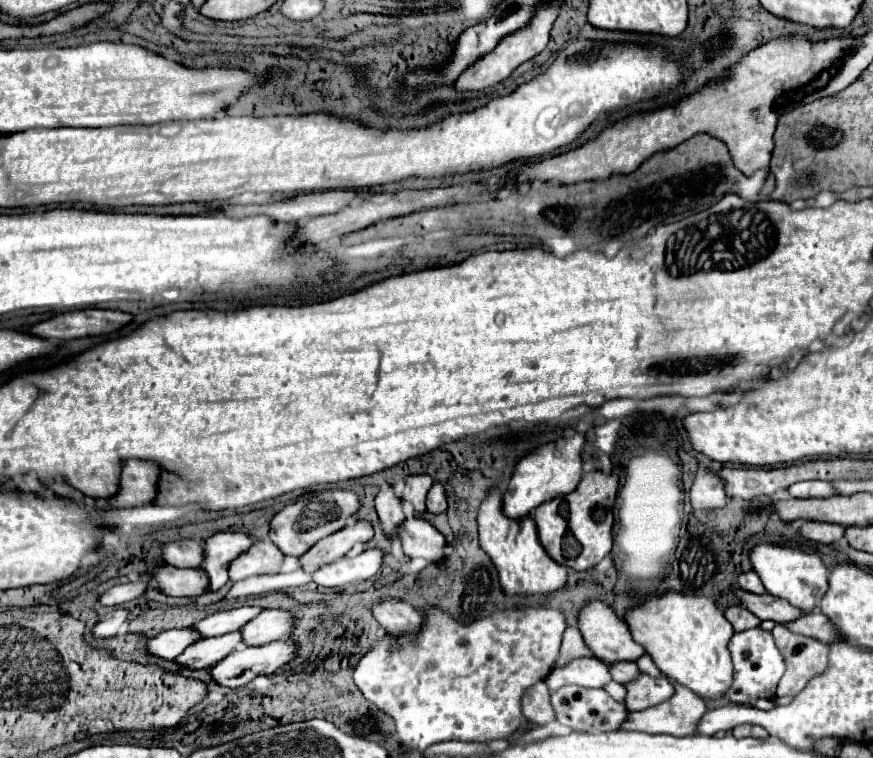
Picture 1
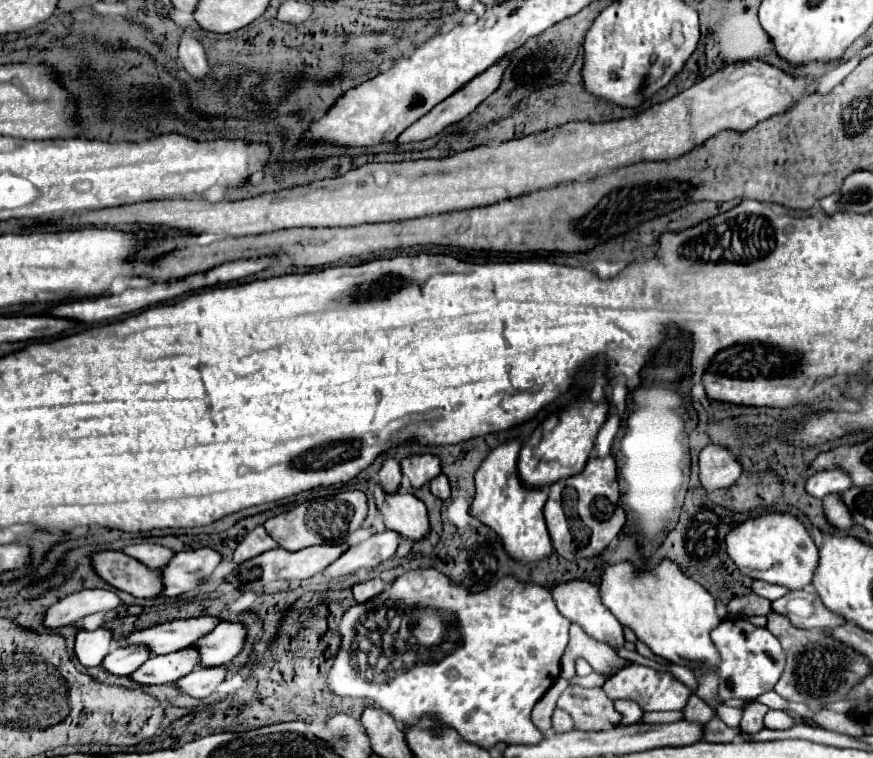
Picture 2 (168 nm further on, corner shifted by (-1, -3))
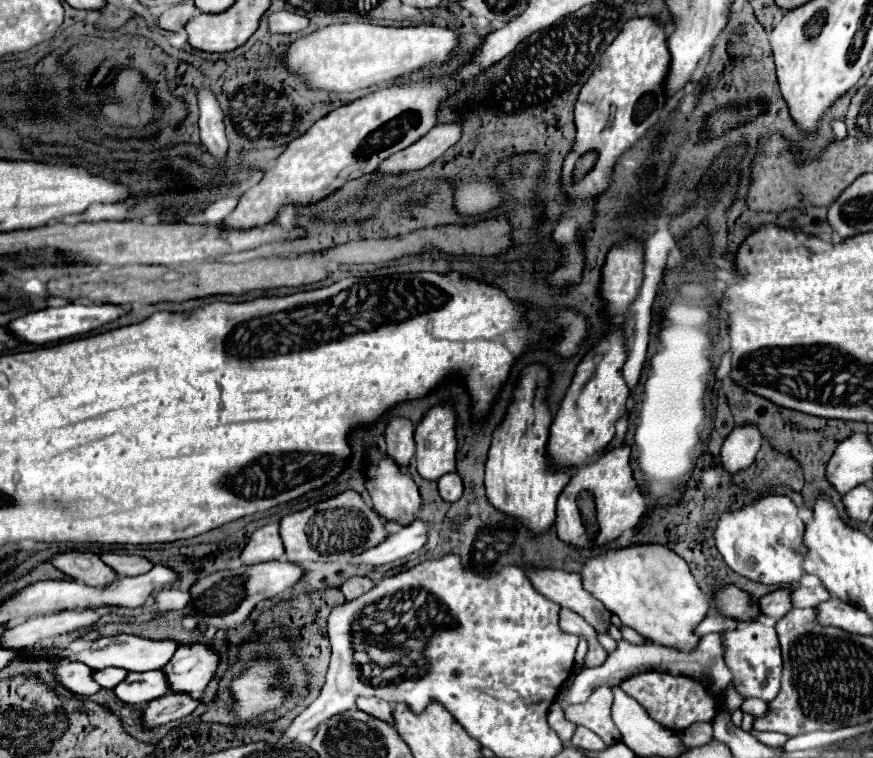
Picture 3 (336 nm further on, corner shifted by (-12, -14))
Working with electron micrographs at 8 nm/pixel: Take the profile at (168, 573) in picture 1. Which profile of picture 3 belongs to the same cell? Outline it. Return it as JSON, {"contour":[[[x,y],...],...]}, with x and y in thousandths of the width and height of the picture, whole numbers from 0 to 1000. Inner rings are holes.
{"contour":[[[107,728],[65,731],[63,736],[58,736],[58,744],[63,744],[84,765],[93,765],[95,770],[111,776],[116,776],[116,770],[129,770],[129,765],[134,765],[134,755],[125,749],[113,731]]]}

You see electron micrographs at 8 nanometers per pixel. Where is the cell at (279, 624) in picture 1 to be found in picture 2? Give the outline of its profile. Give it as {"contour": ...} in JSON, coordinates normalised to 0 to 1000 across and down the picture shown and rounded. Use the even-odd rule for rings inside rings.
{"contour":[[[250,822],[241,835],[231,838],[222,854],[229,861],[229,880],[259,877],[279,851],[282,832],[275,822]]]}

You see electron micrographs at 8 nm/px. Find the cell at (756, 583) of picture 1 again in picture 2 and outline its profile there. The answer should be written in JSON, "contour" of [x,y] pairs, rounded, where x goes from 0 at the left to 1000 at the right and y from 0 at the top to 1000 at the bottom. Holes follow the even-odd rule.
{"contour":[[[864,766],[861,780],[882,790],[882,793],[887,793],[887,790],[893,790],[896,785],[900,785],[905,777],[898,774],[898,772],[884,772],[884,769],[877,769],[877,766]]]}

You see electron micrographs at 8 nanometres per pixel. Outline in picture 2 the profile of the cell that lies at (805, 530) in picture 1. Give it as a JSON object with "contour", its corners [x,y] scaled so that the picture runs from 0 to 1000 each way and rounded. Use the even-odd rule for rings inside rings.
{"contour":[[[946,653],[944,656],[944,677],[946,677],[946,685],[964,701],[971,701],[978,693],[974,672],[969,669],[969,664],[964,661],[962,653]]]}

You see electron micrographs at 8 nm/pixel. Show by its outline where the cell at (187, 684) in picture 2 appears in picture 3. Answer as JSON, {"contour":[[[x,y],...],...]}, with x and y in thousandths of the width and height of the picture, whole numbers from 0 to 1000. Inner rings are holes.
{"contour":[[[194,913],[184,921],[168,926],[168,931],[164,934],[164,950],[166,950],[166,958],[171,960],[184,958],[196,950],[216,945],[226,931],[228,931],[228,923],[221,921],[219,916],[212,918],[210,913]]]}

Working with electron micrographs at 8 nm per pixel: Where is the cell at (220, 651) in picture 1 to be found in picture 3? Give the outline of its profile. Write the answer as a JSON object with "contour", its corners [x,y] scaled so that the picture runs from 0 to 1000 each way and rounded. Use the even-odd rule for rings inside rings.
{"contour":[[[187,884],[173,887],[148,887],[148,892],[132,908],[136,923],[150,931],[168,929],[175,921],[184,921],[194,913],[194,897]]]}

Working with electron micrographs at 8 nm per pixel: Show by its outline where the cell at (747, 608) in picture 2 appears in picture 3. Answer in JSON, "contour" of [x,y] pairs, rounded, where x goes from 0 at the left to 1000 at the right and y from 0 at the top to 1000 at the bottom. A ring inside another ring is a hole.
{"contour":[[[890,778],[883,781],[879,786],[874,786],[869,792],[869,802],[874,813],[883,813],[883,815],[895,815],[906,805],[906,794],[904,794],[904,778]]]}

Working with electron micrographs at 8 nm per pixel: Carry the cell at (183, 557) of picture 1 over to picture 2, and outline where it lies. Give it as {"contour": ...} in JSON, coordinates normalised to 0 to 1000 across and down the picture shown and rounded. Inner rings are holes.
{"contour":[[[158,716],[158,719],[147,719],[140,724],[140,730],[144,730],[147,735],[165,743],[170,751],[183,751],[186,745],[190,745],[190,740],[199,732],[199,727],[195,727],[192,722],[186,719],[174,719],[174,716]]]}

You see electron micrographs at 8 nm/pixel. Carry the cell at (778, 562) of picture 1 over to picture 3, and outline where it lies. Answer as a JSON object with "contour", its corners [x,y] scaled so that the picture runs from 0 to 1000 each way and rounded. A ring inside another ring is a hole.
{"contour":[[[874,654],[863,668],[828,678],[819,697],[819,718],[833,747],[844,757],[888,776],[904,776],[922,760],[922,689],[901,654]]]}

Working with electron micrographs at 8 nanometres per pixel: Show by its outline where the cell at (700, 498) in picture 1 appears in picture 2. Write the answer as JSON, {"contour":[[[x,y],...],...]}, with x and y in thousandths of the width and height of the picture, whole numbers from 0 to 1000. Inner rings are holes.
{"contour":[[[809,587],[802,595],[802,635],[809,648],[836,642],[850,624],[843,600],[827,587]]]}

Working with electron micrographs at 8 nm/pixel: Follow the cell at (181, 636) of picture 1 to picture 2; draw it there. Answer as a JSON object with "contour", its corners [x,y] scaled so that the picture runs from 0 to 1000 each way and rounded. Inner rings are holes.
{"contour":[[[156,851],[151,854],[135,854],[128,856],[115,875],[117,883],[121,883],[128,891],[149,891],[153,883],[158,883],[158,877],[163,877],[163,872],[167,872],[172,867],[172,861],[167,861],[167,856],[158,856]]]}

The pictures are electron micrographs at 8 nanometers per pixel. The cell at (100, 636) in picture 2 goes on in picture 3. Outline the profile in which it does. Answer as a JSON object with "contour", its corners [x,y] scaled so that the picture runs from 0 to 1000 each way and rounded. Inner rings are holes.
{"contour":[[[70,873],[63,881],[63,889],[74,908],[79,908],[81,913],[86,913],[90,918],[104,918],[116,908],[107,897],[107,881],[102,881],[100,876],[93,876],[93,873]]]}

